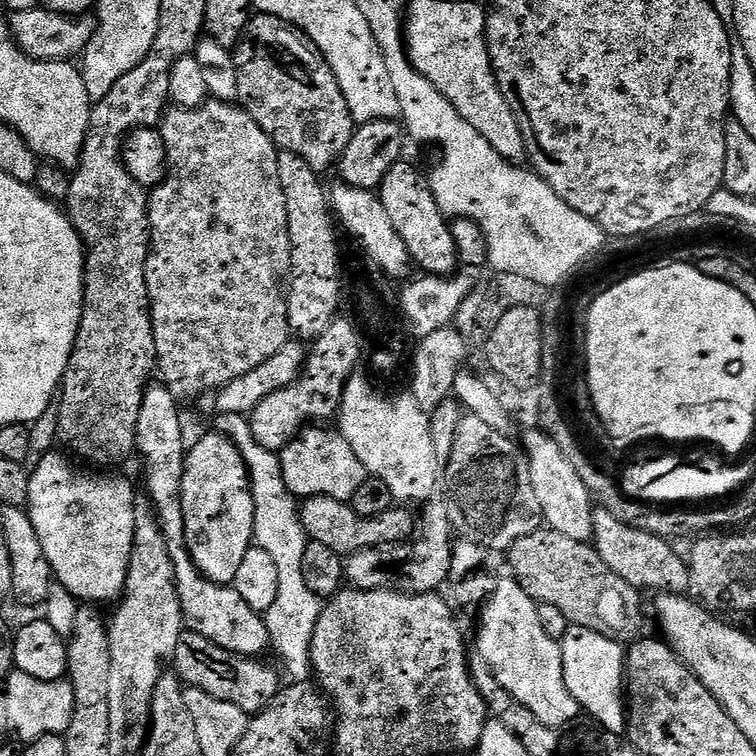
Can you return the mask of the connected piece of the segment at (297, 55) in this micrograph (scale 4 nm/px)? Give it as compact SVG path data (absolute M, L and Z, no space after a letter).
M263 14L253 15L249 19L232 57L238 76L236 100L239 107L248 112L250 118L254 118L258 126L262 126L262 130L266 130L277 149L298 154L298 158L305 160L315 172L327 173L327 168L331 169L337 163L349 145L354 121L350 108L346 106L346 98L342 98L338 78L334 78L334 70L330 70L324 57L295 28L285 24L277 16Z

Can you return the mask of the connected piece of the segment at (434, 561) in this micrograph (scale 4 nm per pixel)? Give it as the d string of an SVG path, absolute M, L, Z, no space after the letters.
M432 498L423 505L424 513L418 516L418 534L407 542L381 544L379 548L367 548L347 557L344 560L345 581L354 588L390 588L394 592L411 592L414 596L443 589L450 574L454 520L449 505L441 500Z

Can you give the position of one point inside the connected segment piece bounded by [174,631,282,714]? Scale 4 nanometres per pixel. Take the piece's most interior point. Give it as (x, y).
(244, 681)

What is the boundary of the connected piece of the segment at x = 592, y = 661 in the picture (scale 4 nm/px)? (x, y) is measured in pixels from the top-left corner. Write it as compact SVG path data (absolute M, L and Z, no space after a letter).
M569 625L567 634L560 641L563 654L563 678L567 689L587 712L601 725L600 728L621 735L627 729L624 703L624 658L626 650L616 640L603 638L585 627Z

